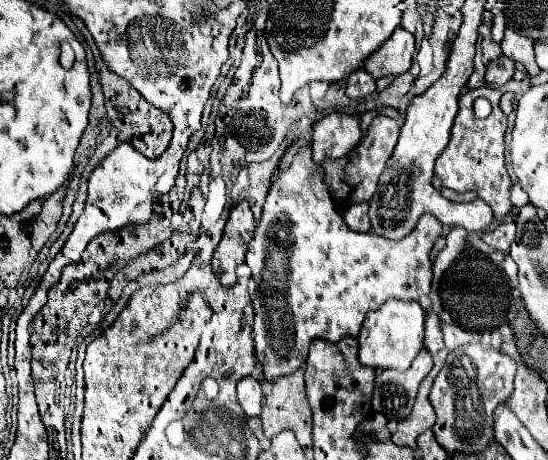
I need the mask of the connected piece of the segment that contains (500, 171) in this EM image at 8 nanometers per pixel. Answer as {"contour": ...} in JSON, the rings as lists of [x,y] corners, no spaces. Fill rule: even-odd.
{"contour":[[[486,85],[466,91],[458,99],[458,115],[456,115],[456,121],[454,121],[454,127],[452,127],[450,143],[448,143],[446,151],[440,155],[440,159],[436,161],[436,175],[442,179],[444,187],[454,189],[458,193],[476,191],[478,197],[492,207],[496,219],[504,217],[512,209],[512,203],[508,199],[512,181],[510,181],[506,167],[504,167],[506,115],[498,107],[500,97],[502,97],[502,93],[498,89],[492,89],[492,87],[486,87]],[[478,97],[486,97],[492,103],[492,113],[486,119],[478,119],[474,115],[472,103]]]}

